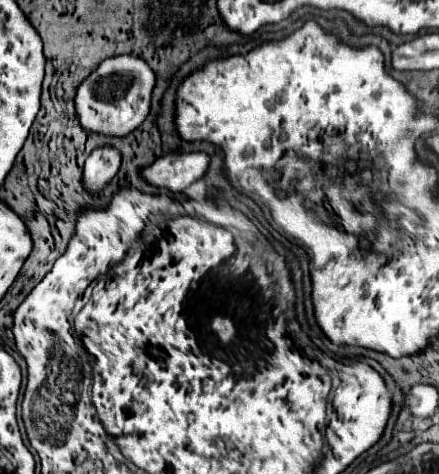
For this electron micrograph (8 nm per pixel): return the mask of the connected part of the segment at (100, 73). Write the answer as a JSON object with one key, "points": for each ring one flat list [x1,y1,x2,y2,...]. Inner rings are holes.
{"points":[[119,55,105,59,77,91,77,111,87,131,107,135,127,135,137,129,151,111,151,97,157,83,155,71,139,57]]}

